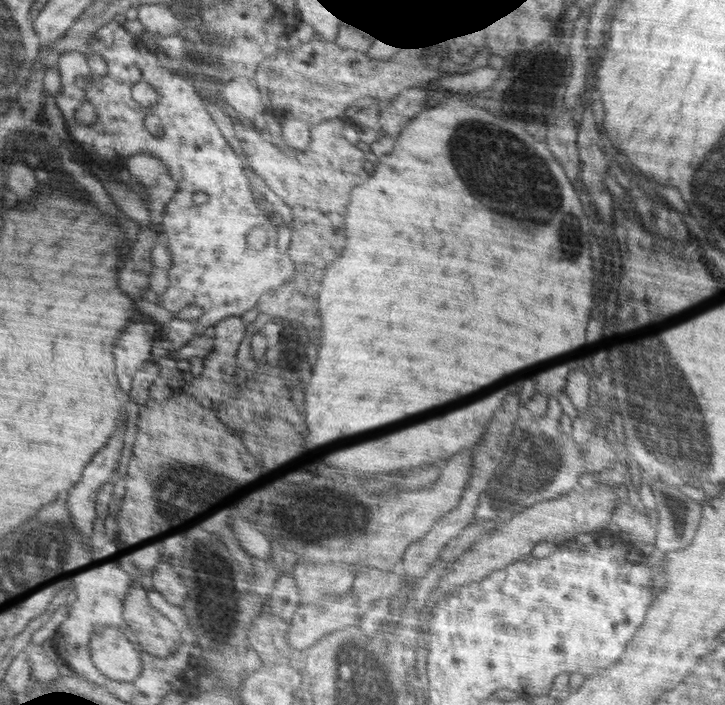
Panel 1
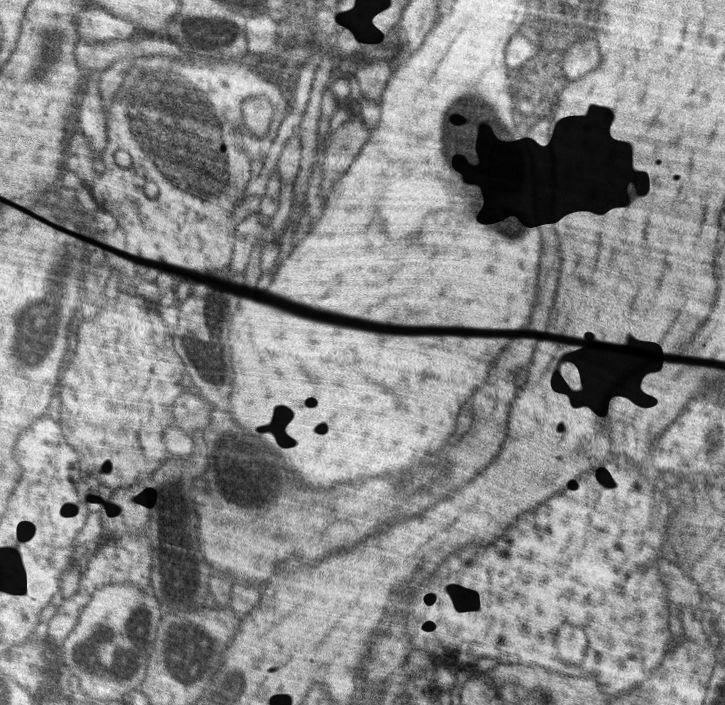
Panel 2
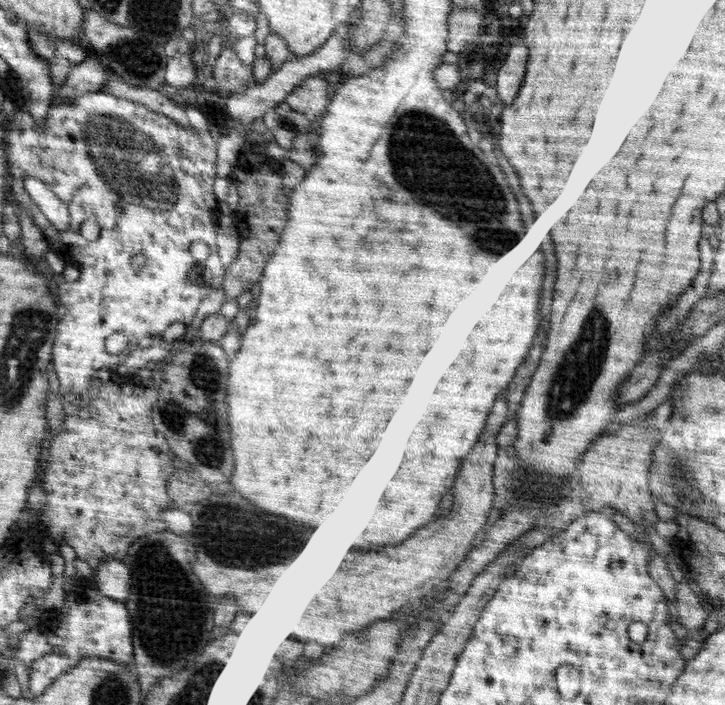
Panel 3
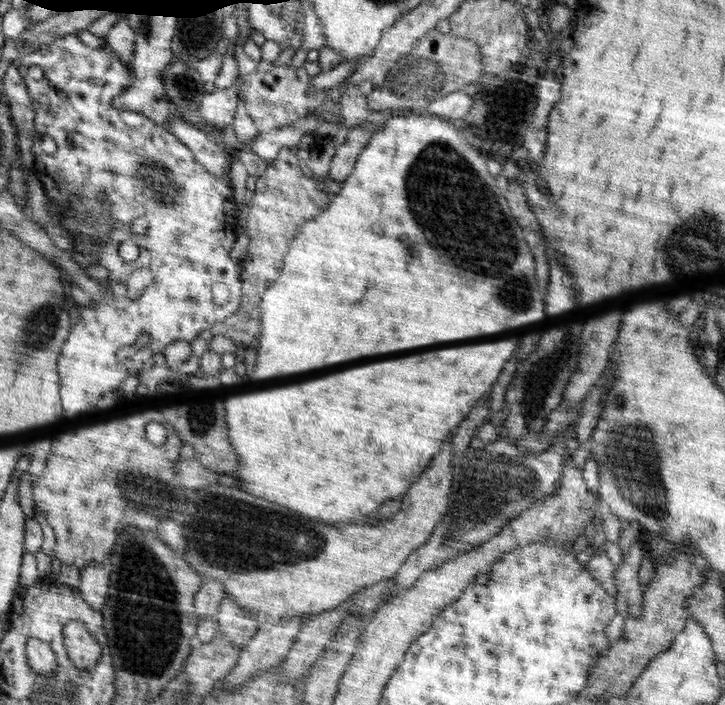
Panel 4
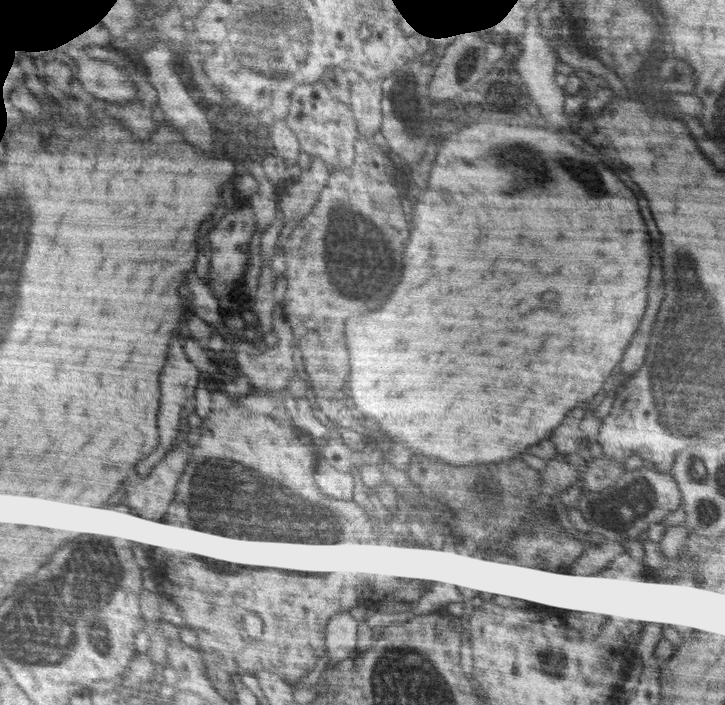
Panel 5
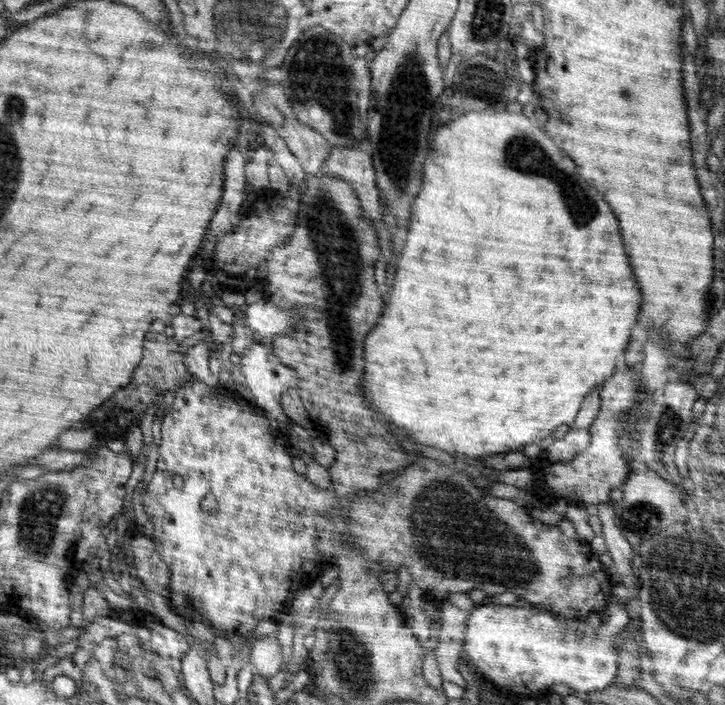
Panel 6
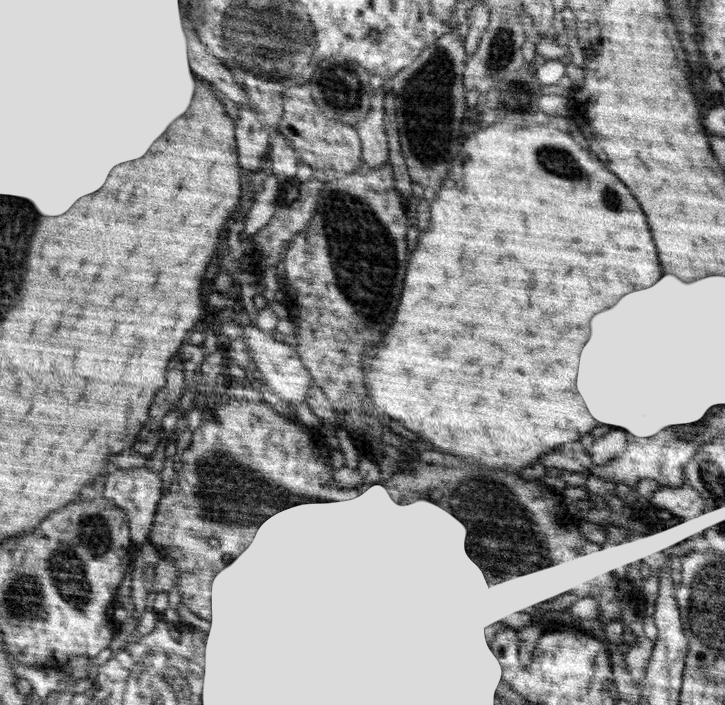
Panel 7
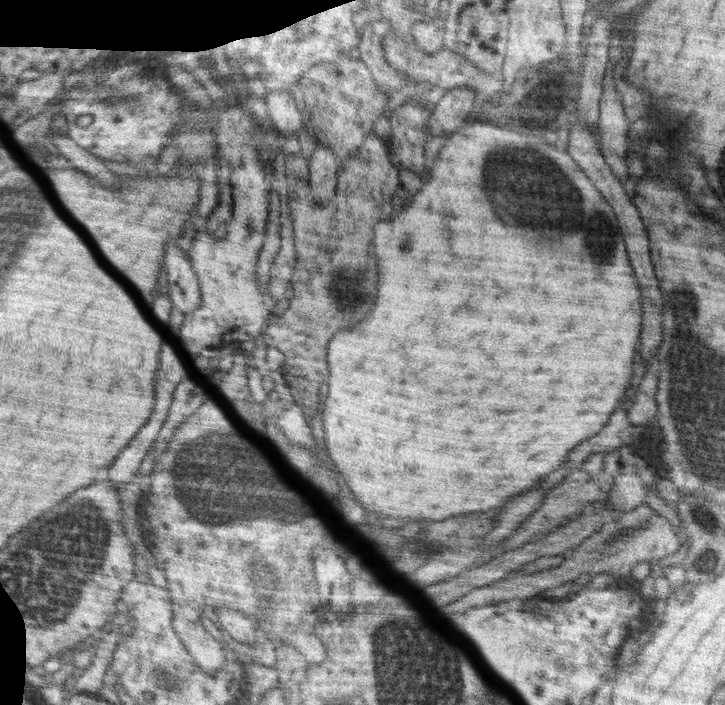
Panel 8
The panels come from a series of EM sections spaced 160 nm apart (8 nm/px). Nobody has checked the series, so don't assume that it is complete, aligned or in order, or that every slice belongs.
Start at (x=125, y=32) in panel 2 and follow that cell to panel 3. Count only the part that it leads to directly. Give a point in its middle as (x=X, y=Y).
(x=11, y=41)

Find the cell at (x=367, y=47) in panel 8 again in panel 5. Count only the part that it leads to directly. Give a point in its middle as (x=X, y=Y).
(x=366, y=102)

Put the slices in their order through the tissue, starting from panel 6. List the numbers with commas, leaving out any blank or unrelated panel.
6, 7, 5, 8, 1, 4, 3, 2

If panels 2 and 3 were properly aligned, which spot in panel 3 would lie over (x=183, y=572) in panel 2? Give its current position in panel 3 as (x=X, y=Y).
(x=168, y=619)

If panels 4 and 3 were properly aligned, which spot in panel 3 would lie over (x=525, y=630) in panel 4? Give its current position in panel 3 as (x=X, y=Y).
(x=572, y=623)

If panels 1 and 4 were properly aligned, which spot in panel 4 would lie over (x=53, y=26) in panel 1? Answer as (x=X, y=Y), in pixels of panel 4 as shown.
(x=12, y=37)

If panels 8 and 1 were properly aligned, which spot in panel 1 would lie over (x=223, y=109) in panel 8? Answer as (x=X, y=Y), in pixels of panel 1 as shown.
(x=190, y=101)

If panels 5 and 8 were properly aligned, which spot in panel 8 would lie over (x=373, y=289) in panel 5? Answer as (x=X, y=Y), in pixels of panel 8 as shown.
(x=362, y=325)

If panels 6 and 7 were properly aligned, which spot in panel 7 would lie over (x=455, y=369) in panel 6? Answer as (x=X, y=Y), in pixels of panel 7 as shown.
(x=487, y=364)

